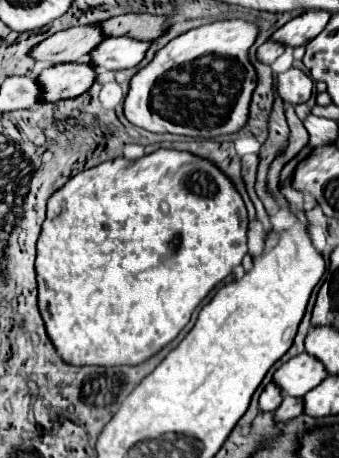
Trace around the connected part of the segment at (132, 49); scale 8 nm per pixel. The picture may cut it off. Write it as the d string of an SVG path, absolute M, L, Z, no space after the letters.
M126 36L106 38L88 56L90 56L90 64L96 68L106 66L106 70L122 70L136 66L144 58L148 46L150 44Z

